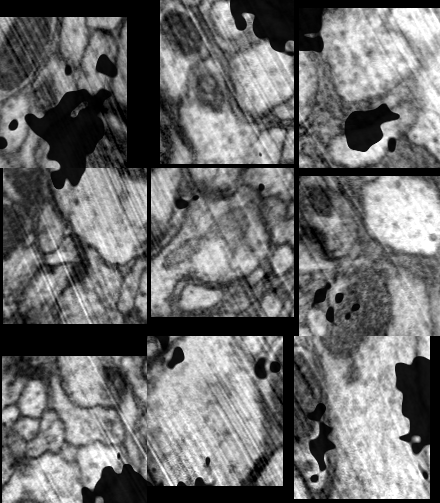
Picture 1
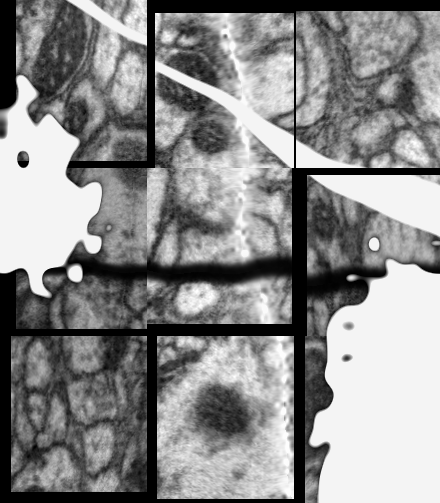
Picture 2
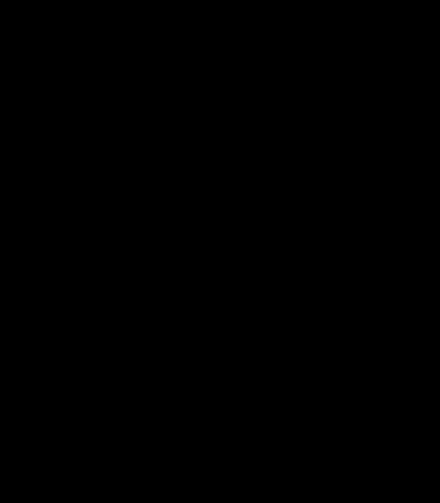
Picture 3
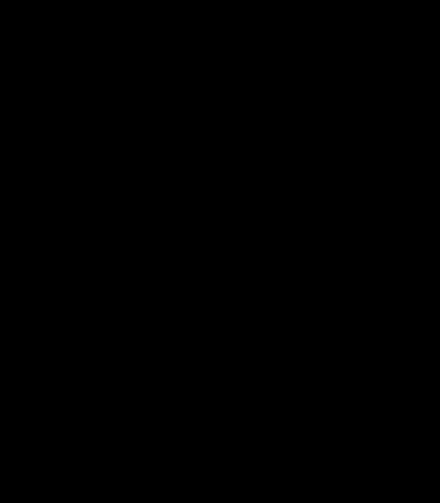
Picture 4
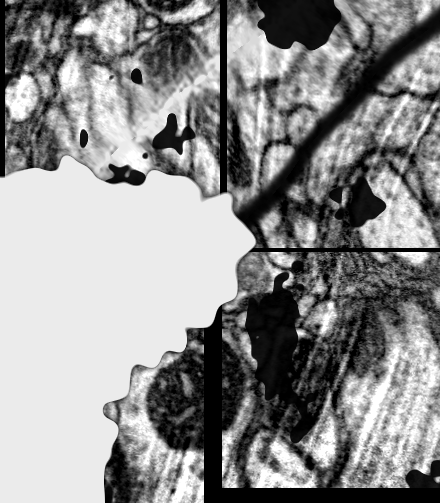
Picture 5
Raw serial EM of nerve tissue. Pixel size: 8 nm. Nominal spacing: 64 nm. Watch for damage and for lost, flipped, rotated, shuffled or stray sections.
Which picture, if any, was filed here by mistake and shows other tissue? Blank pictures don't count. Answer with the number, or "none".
none

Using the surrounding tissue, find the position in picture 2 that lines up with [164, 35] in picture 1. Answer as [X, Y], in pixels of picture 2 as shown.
[164, 84]

